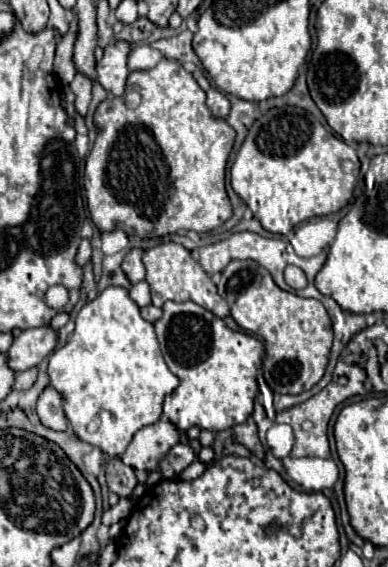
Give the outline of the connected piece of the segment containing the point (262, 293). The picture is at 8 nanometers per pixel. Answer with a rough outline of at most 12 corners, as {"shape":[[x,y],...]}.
{"shape":[[255,261],[217,289],[265,341],[273,393],[323,377],[333,329],[321,301],[283,291]]}

